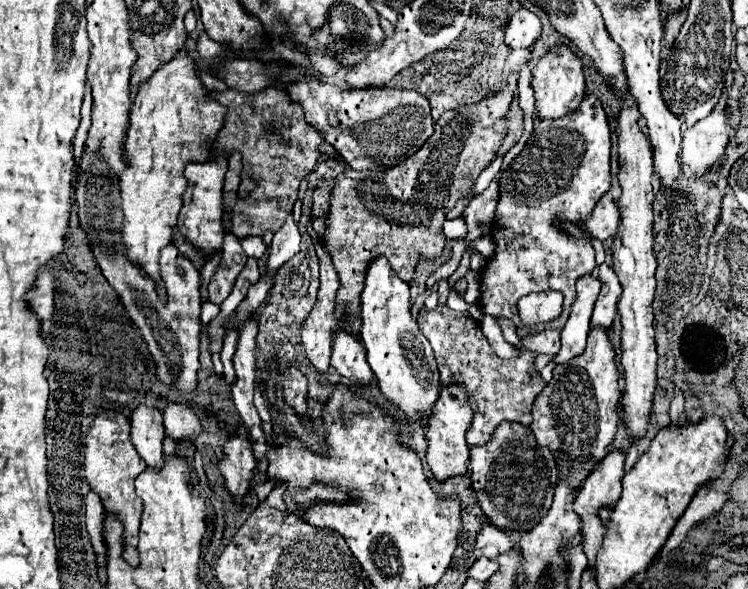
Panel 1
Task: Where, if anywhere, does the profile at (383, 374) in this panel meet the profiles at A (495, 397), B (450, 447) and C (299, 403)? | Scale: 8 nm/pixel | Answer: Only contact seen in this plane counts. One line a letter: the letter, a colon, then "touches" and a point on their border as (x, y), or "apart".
A: touches (432, 352)
B: touches (433, 406)
C: apart

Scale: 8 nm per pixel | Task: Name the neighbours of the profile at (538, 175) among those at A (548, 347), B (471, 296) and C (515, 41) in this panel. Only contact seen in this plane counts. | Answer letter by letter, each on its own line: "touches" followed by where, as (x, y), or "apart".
A: touches (542, 331)
B: touches (479, 287)
C: apart

